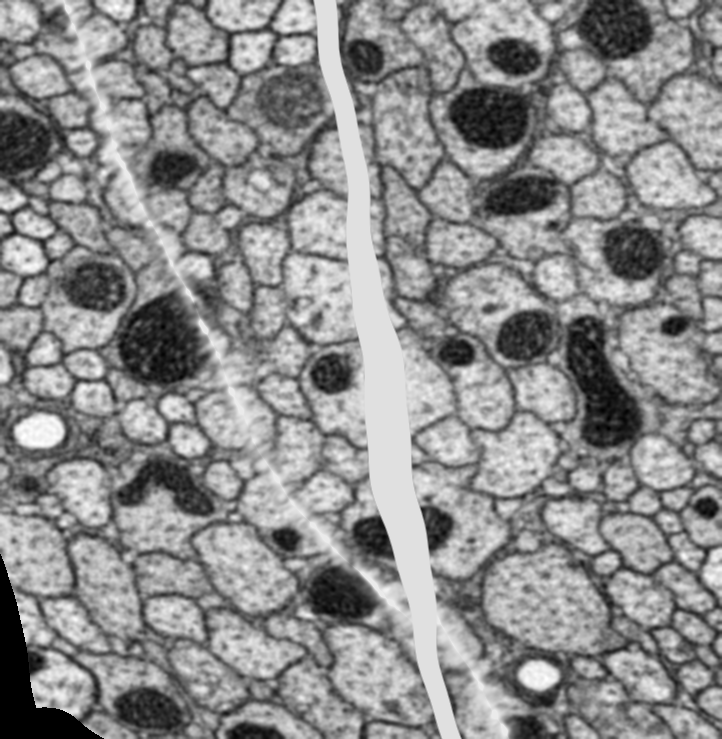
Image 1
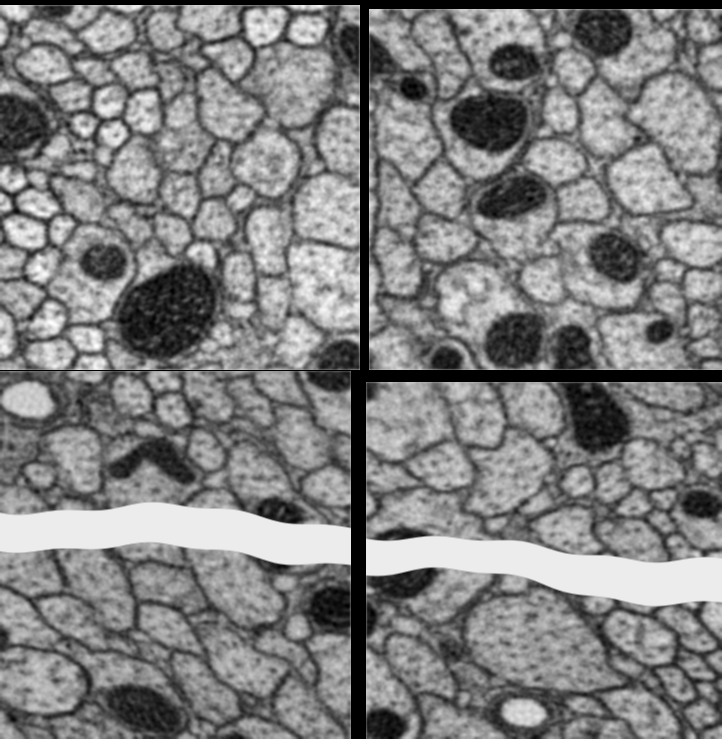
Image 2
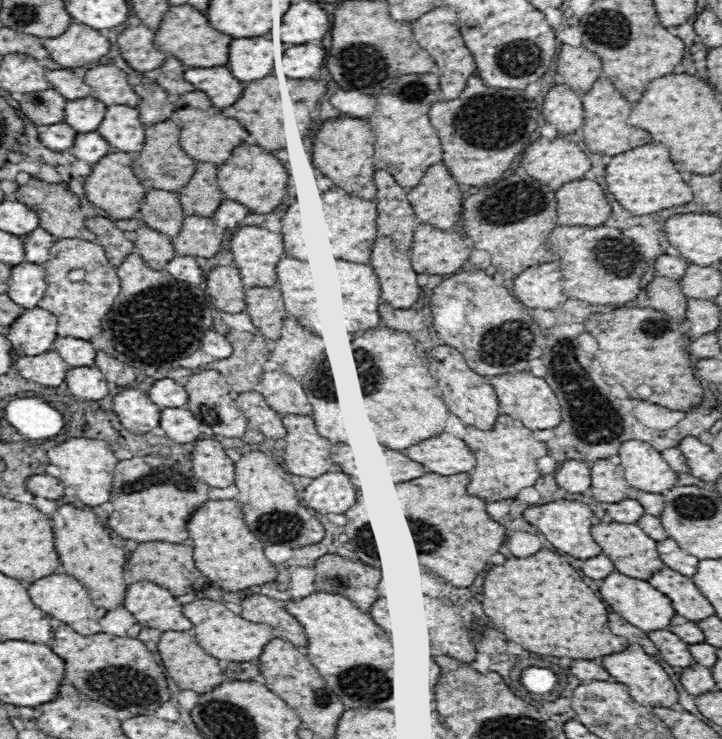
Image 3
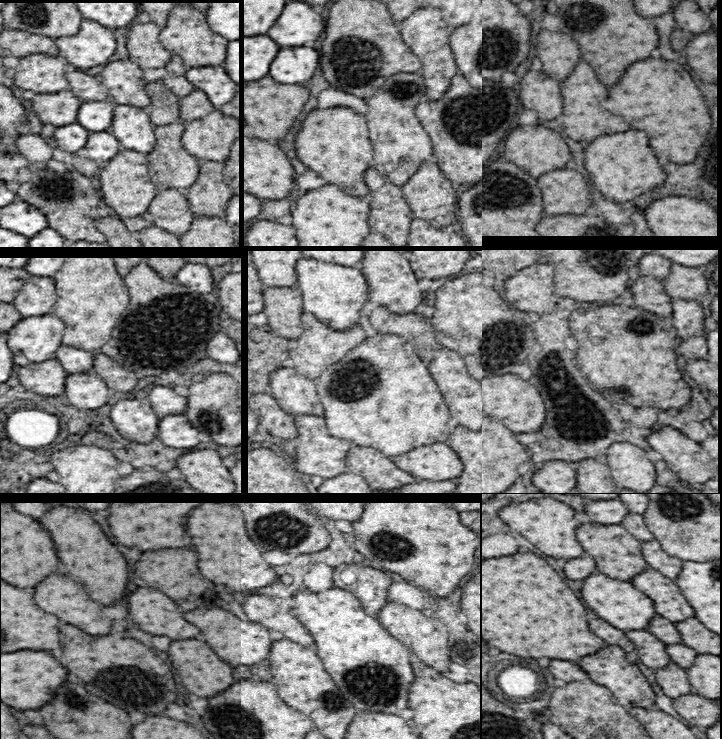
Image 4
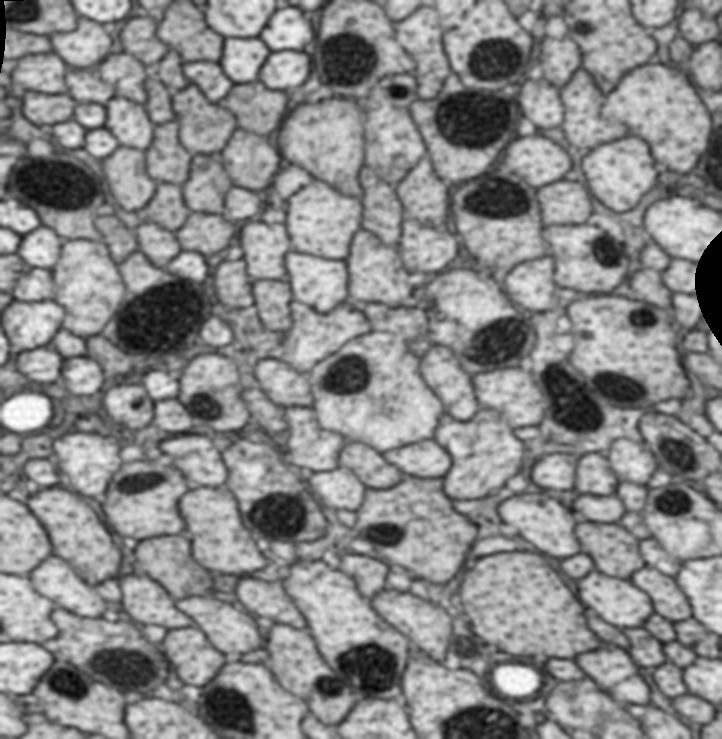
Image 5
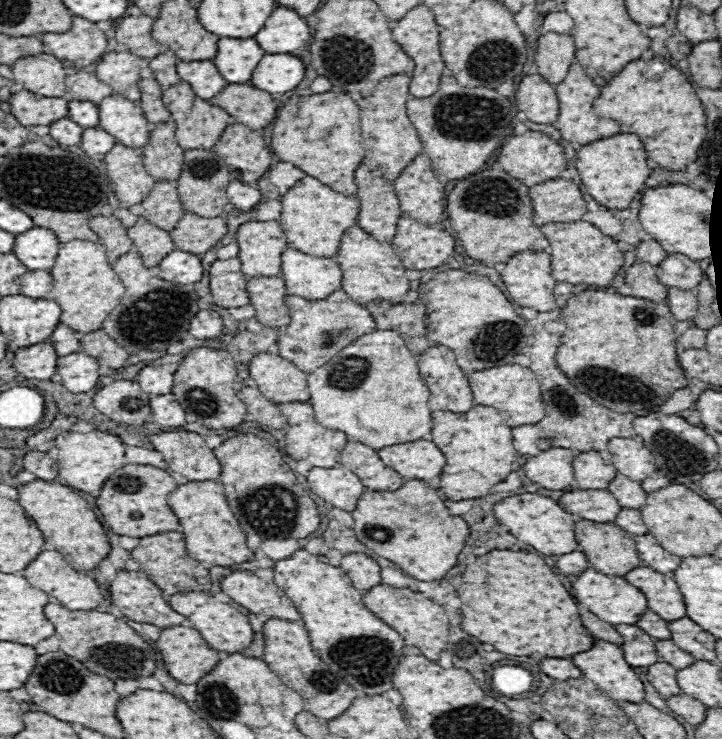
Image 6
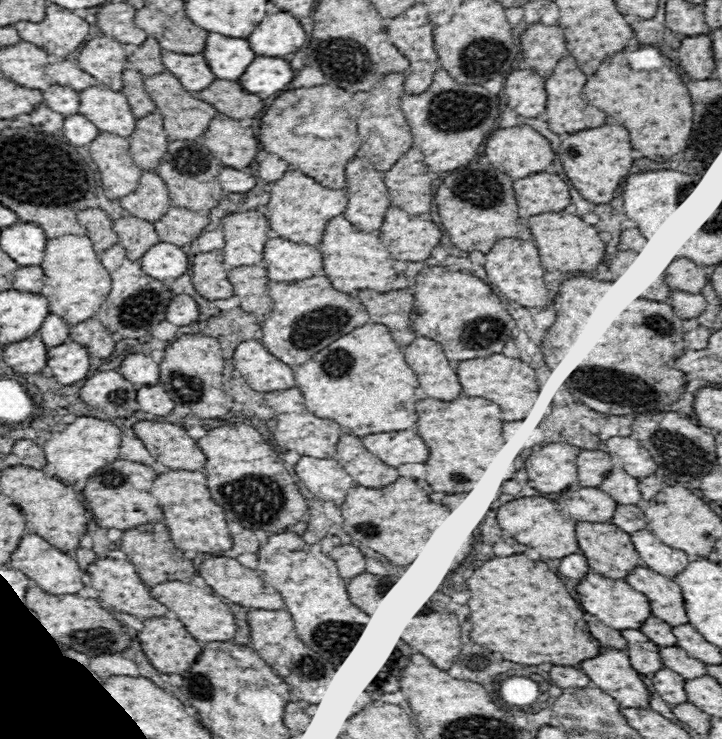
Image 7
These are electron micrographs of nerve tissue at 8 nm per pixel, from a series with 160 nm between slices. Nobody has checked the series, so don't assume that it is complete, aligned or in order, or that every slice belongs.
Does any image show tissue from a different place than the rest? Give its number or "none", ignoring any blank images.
none

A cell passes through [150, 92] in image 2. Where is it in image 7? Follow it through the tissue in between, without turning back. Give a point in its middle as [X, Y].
[108, 110]

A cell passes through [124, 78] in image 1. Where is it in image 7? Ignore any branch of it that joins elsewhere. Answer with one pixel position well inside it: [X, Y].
[104, 59]

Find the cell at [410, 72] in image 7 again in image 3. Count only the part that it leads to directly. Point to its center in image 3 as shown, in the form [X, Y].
[438, 32]

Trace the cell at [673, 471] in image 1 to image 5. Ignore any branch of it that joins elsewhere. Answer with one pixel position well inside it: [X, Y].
[632, 461]

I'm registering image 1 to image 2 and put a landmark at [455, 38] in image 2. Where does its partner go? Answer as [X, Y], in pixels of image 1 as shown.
[445, 29]

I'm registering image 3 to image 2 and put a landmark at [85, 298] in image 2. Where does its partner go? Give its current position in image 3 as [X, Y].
[74, 314]

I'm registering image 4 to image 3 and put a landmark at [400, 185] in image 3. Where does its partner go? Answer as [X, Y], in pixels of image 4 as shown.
[397, 185]

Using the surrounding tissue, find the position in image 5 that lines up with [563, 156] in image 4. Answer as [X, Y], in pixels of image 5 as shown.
[568, 167]

